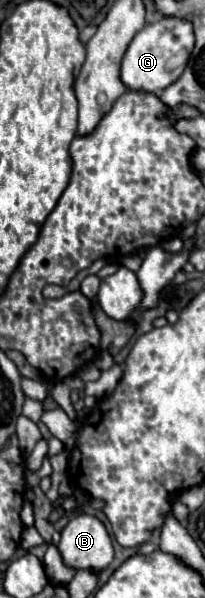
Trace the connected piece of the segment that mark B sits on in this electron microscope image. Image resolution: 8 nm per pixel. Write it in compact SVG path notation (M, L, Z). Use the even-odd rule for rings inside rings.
M88 514L72 518L62 528L58 550L68 568L92 570L92 574L100 574L114 560L112 538L104 524Z

